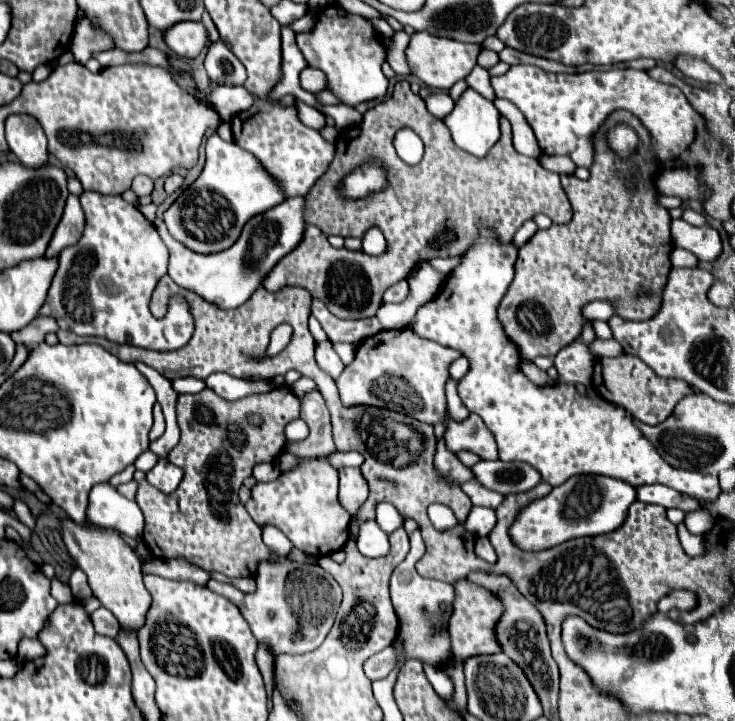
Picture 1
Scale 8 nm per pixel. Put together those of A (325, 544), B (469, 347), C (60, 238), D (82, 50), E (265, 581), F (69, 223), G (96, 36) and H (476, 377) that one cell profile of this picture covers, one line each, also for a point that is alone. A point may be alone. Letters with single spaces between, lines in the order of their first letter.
A
B H
C F
D G
E

